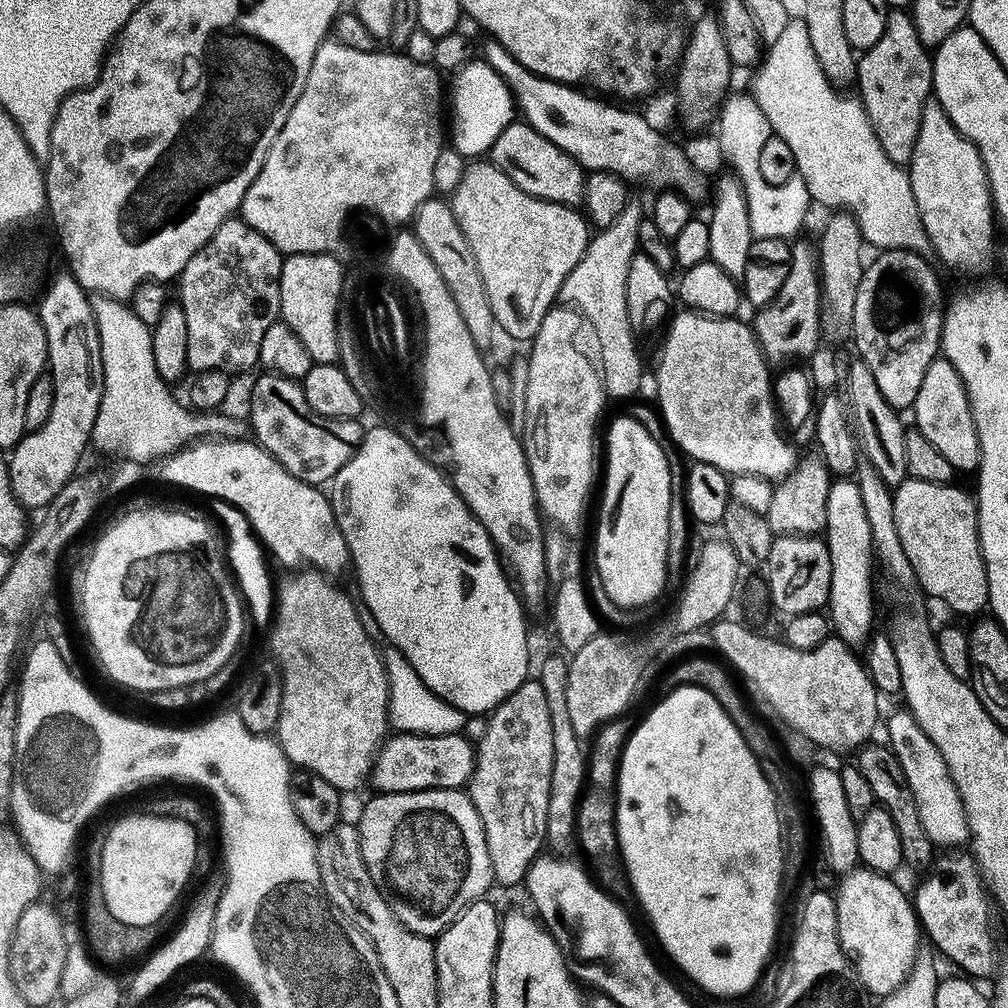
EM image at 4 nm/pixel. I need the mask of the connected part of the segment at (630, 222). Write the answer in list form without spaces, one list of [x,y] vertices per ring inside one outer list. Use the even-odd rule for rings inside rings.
[[[629,202],[622,214],[610,222],[610,226],[599,229],[589,239],[578,266],[574,266],[566,282],[562,282],[558,297],[561,305],[575,308],[587,327],[589,324],[596,331],[596,340],[600,343],[599,363],[602,365],[604,391],[616,400],[631,401],[631,396],[639,390],[644,380],[644,364],[636,349],[637,333],[626,310],[626,274],[630,274],[630,262],[638,255],[638,226],[644,219],[645,205],[643,208],[636,202]]]

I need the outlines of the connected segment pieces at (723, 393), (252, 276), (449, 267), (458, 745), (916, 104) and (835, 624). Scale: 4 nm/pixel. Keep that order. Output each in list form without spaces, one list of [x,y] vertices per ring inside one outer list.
[[[695,310],[678,312],[667,321],[668,333],[656,356],[658,411],[670,440],[672,436],[686,455],[693,456],[693,461],[709,464],[726,474],[754,474],[769,482],[791,476],[798,463],[797,449],[782,431],[776,401],[772,399],[770,364],[760,351],[755,331],[749,325],[747,328],[740,318],[705,316]]]
[[[239,218],[227,220],[203,247],[191,256],[180,272],[178,303],[186,316],[187,364],[189,371],[199,374],[212,370],[233,372],[246,370],[259,363],[261,340],[265,330],[279,319],[280,276],[283,255],[262,234]]]
[[[436,196],[428,199],[414,215],[412,230],[446,282],[447,289],[454,298],[454,306],[458,306],[458,314],[462,314],[462,322],[466,322],[466,330],[470,330],[470,338],[474,338],[481,350],[488,350],[492,339],[498,336],[494,310],[490,310],[490,298],[486,298],[485,284],[478,274],[473,252],[462,234],[461,227],[458,226],[457,219],[454,218],[451,205]]]
[[[396,732],[389,735],[372,761],[370,784],[381,792],[421,792],[435,788],[463,789],[472,777],[476,765],[476,750],[460,732],[450,734],[417,734]]]
[[[889,11],[882,38],[859,53],[854,84],[860,87],[858,99],[886,157],[898,165],[907,166],[912,161],[914,142],[918,142],[922,106],[933,95],[932,56],[918,38],[911,11]]]
[[[833,479],[826,498],[824,532],[830,554],[830,594],[826,605],[826,615],[830,621],[830,628],[843,644],[860,646],[867,641],[874,631],[874,625],[872,625],[872,566],[870,564],[874,556],[874,549],[870,534],[870,522],[866,519],[866,506],[862,506],[862,494],[858,490],[855,479]]]

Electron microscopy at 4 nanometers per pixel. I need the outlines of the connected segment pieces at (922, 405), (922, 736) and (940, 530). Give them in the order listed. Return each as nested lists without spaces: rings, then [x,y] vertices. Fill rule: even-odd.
[[[937,358],[930,362],[926,375],[922,377],[922,390],[918,390],[918,398],[914,405],[916,420],[914,427],[934,445],[934,450],[950,462],[957,473],[975,473],[980,466],[980,439],[976,423],[972,417],[972,407],[966,394],[966,386],[954,370],[954,366],[946,359]]]
[[[907,710],[896,712],[888,720],[888,740],[892,753],[902,766],[902,774],[906,774],[908,788],[914,794],[914,802],[918,802],[918,818],[922,818],[922,827],[932,840],[933,845],[964,846],[970,840],[968,830],[968,812],[964,809],[962,798],[958,794],[958,786],[954,786],[954,778],[950,778],[950,770],[934,742],[918,726],[918,722]]]
[[[904,479],[892,497],[894,526],[900,528],[901,537],[912,535],[916,539],[917,552],[912,556],[912,571],[918,577],[921,589],[924,587],[934,599],[945,600],[948,604],[983,609],[988,603],[988,575],[984,569],[984,557],[979,553],[976,505],[956,487]],[[948,532],[960,532],[961,549],[948,549]]]

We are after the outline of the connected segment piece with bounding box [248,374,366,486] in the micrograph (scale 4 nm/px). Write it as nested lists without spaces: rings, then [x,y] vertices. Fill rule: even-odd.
[[[260,375],[264,376],[253,382],[252,397],[248,400],[248,416],[252,419],[251,435],[255,443],[266,449],[290,474],[294,474],[294,478],[307,484],[327,485],[338,474],[338,470],[342,470],[342,466],[346,466],[346,462],[350,462],[350,458],[354,458],[354,454],[360,449],[360,443],[364,441],[365,425],[360,425],[359,419],[326,418],[318,414],[318,410],[310,410],[310,402],[306,402],[303,383],[288,376]]]

